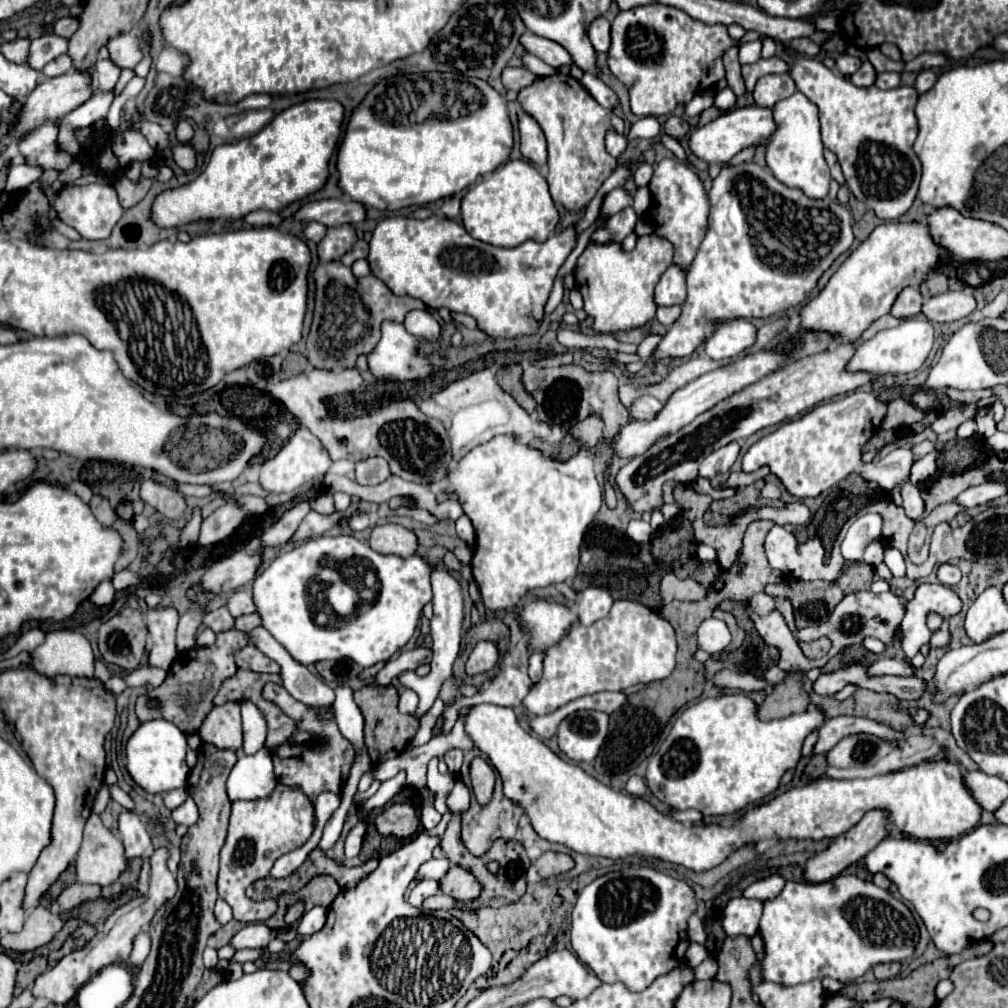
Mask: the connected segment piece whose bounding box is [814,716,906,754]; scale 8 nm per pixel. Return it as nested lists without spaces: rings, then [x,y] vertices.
[[[836,716],[830,718],[820,730],[818,730],[818,742],[814,746],[816,754],[824,754],[828,750],[832,750],[842,738],[852,736],[852,734],[874,734],[886,742],[904,742],[906,734],[900,730],[892,730],[884,724],[872,722],[868,718],[854,718],[854,716]]]

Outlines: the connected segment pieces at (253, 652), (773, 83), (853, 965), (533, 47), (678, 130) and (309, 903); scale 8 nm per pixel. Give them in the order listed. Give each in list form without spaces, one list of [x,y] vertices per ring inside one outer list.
[[[248,644],[240,652],[236,652],[236,664],[244,670],[280,670],[280,666],[266,658],[254,644]]]
[[[768,74],[756,82],[754,102],[762,108],[772,108],[776,102],[792,96],[796,90],[790,74]]]
[[[836,876],[822,884],[788,880],[776,898],[764,902],[760,934],[764,938],[764,962],[754,966],[754,976],[750,976],[750,980],[758,982],[758,978],[764,978],[782,986],[794,986],[814,978],[822,980],[826,976],[848,984],[876,964],[910,958],[920,942],[920,928],[912,912],[888,890],[856,876]]]
[[[526,32],[522,34],[520,38],[520,44],[526,48],[526,52],[538,56],[540,60],[544,60],[546,64],[550,64],[552,68],[560,68],[560,66],[566,66],[566,64],[574,64],[570,54],[556,42],[548,40],[548,38],[542,38],[542,36],[536,36],[532,32]]]
[[[670,116],[664,124],[664,132],[668,136],[674,136],[674,138],[686,138],[690,126],[686,122],[686,118],[678,118],[678,116]]]
[[[316,876],[296,894],[282,894],[282,916],[286,912],[286,906],[300,898],[306,902],[306,910],[312,910],[314,906],[328,908],[334,902],[334,898],[338,896],[338,892],[340,892],[340,886],[336,884],[336,880],[332,876]]]

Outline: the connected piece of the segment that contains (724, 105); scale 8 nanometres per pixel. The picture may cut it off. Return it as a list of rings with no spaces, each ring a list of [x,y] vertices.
[[[728,86],[724,90],[720,90],[714,98],[714,106],[720,110],[730,110],[730,108],[734,108],[734,104],[736,104],[736,96]]]

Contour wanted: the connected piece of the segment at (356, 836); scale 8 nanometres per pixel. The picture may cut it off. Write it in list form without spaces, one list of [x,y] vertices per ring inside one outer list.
[[[360,820],[354,828],[350,828],[350,832],[346,834],[346,840],[344,840],[344,854],[346,854],[346,858],[358,856],[364,834],[366,834],[366,822],[364,820]]]

